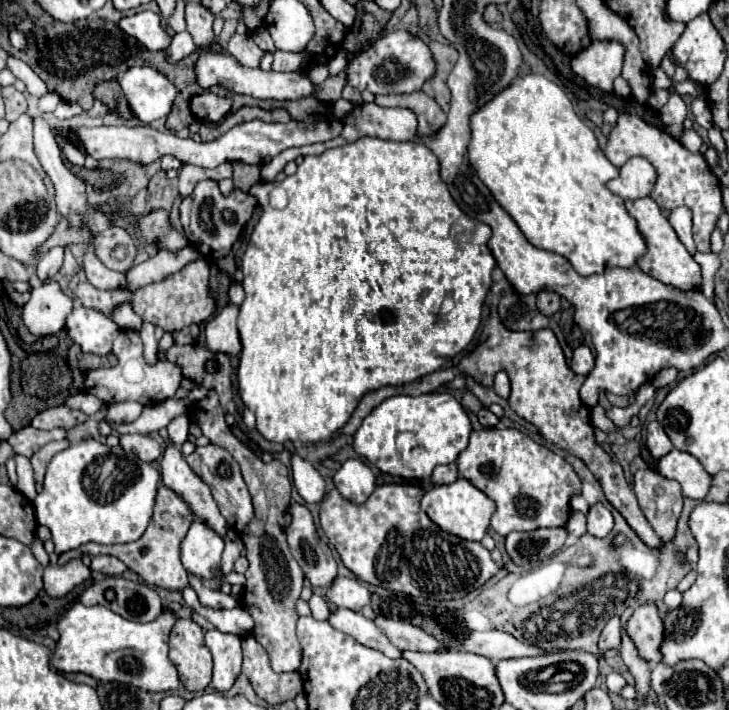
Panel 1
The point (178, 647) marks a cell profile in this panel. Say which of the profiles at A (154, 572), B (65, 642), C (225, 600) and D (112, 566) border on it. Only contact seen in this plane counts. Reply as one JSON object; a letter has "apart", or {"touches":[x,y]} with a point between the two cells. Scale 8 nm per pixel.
{"A":"apart","B":{"touches":[170,658]},"C":"apart","D":"apart"}

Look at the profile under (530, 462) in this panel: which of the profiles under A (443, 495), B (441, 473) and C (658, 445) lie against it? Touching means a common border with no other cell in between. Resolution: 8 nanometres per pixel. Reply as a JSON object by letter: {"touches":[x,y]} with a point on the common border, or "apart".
{"A":{"touches":[484,493]},"B":{"touches":[457,468]},"C":"apart"}

